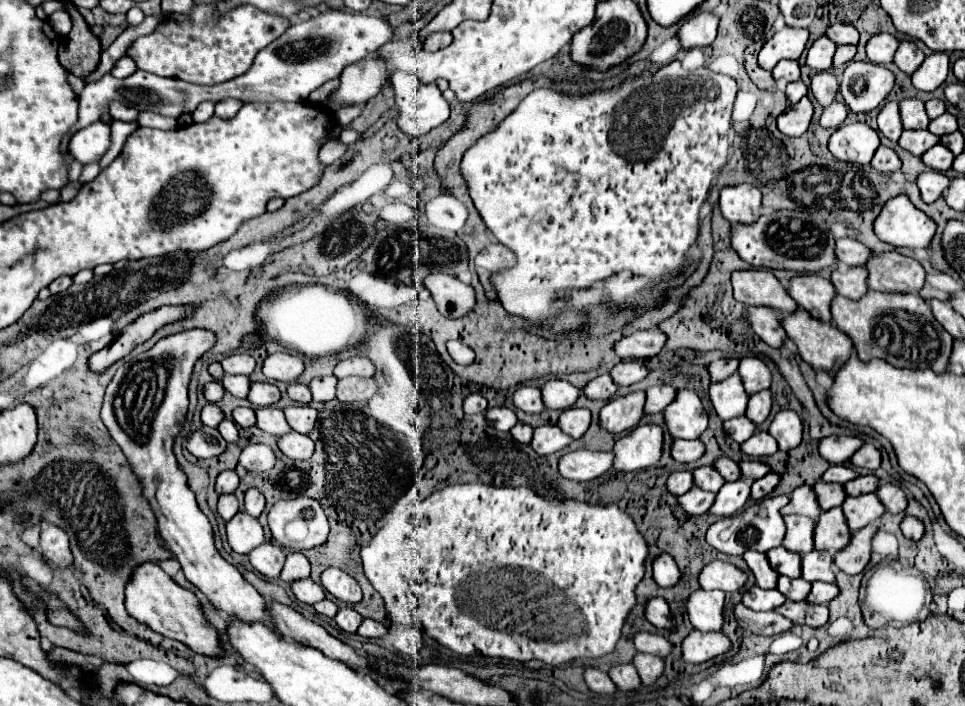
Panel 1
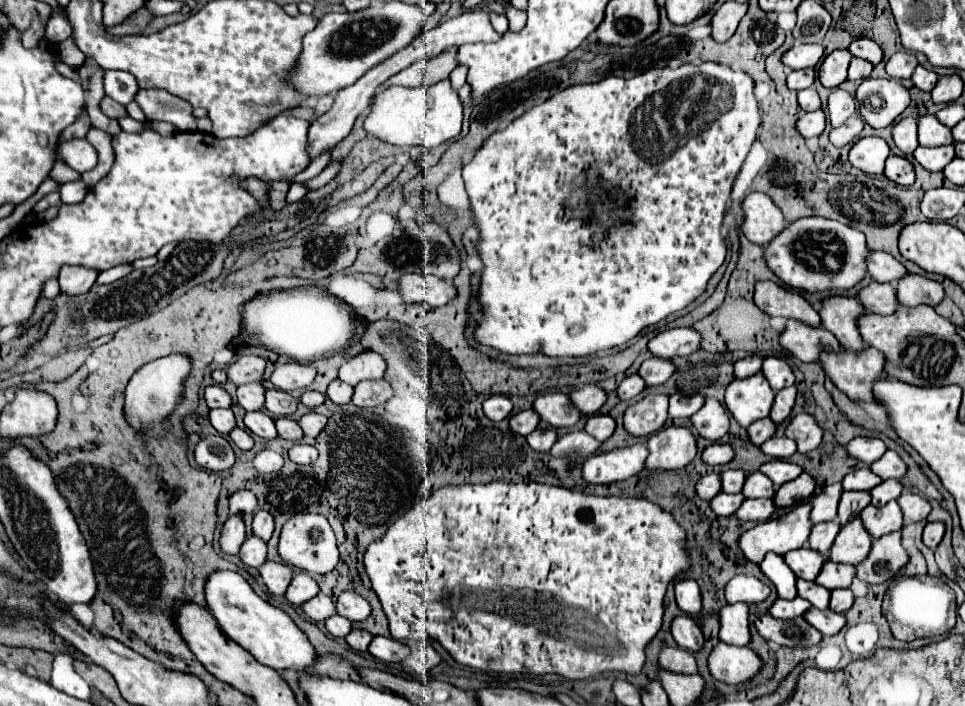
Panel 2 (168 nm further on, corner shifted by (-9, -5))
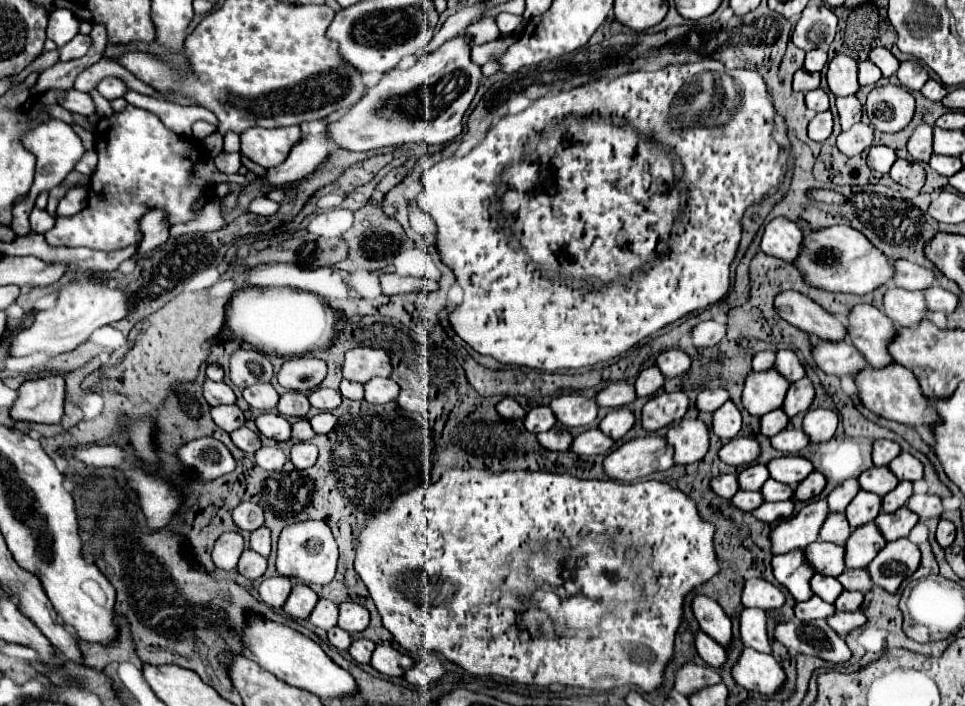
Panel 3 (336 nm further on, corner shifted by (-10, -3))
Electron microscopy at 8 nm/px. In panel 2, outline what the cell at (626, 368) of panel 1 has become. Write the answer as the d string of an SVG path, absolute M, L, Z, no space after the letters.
M651 357L641 363L639 377L645 381L645 385L661 385L673 375L673 371L675 371L675 367L669 359Z

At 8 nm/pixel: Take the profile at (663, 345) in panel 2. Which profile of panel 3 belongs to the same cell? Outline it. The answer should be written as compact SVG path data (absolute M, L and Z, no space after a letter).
M718 321L698 323L692 331L692 341L696 347L718 345L724 337L726 337L726 323L718 323Z

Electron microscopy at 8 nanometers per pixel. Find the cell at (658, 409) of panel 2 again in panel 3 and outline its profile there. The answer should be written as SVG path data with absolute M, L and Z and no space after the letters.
M684 391L658 393L642 409L642 425L646 431L658 431L662 427L680 421L690 407L690 399Z

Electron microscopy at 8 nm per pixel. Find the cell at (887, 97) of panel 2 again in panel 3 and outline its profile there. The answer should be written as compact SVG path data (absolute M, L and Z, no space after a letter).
M898 85L874 87L866 101L866 113L878 131L898 133L914 117L914 97Z

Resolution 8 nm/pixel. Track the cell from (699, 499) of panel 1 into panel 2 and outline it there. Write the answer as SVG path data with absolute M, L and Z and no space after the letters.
M719 493L719 495L715 495L715 497L709 501L709 505L711 505L713 513L723 515L723 517L729 517L729 515L733 515L733 513L739 509L739 505L741 505L743 499L745 499L745 497L743 497L741 493L737 493L737 495Z

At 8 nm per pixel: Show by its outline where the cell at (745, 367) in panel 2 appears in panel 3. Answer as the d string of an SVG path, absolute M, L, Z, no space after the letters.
M762 351L762 353L756 353L754 355L752 367L754 367L754 371L768 371L768 369L774 367L774 361L776 361L776 353Z

